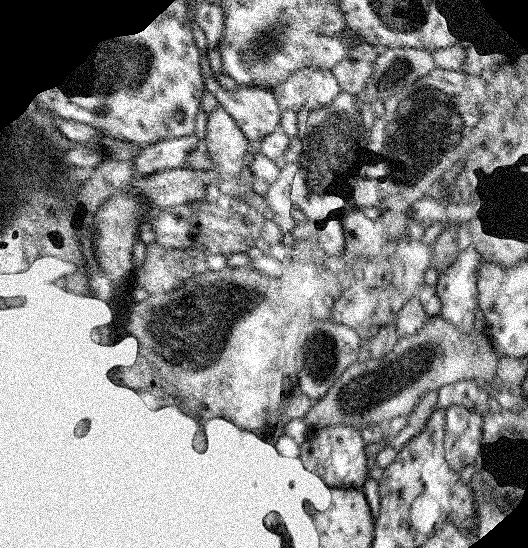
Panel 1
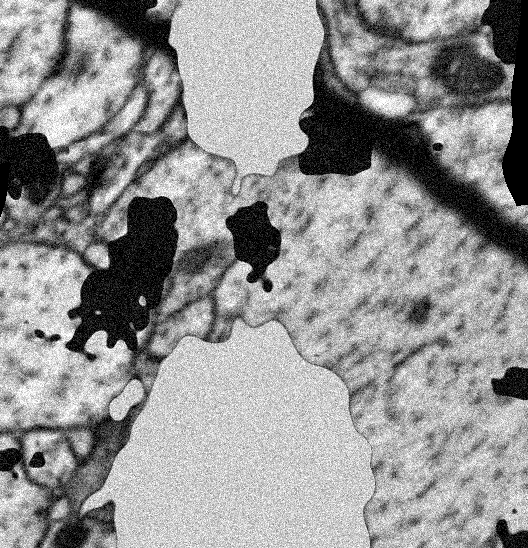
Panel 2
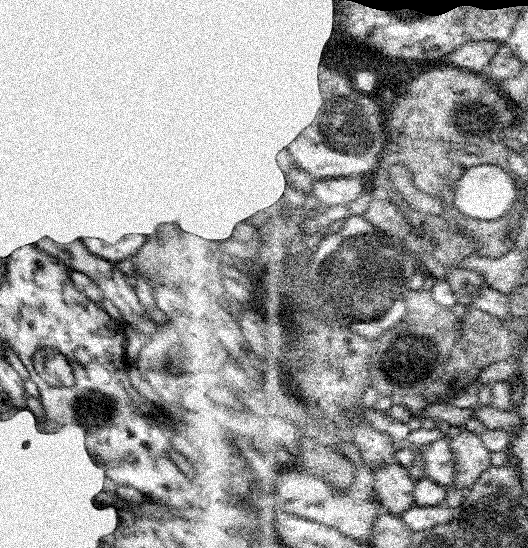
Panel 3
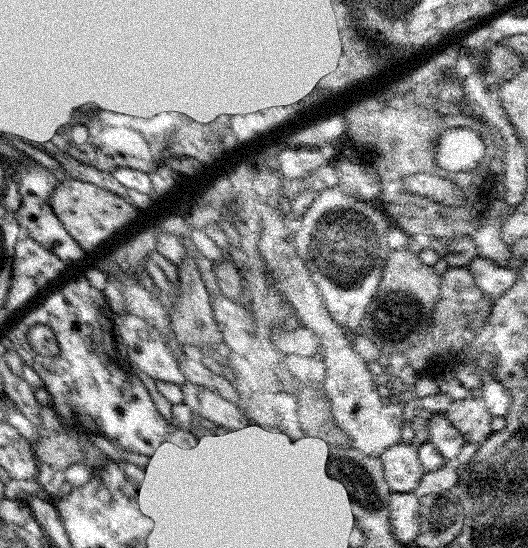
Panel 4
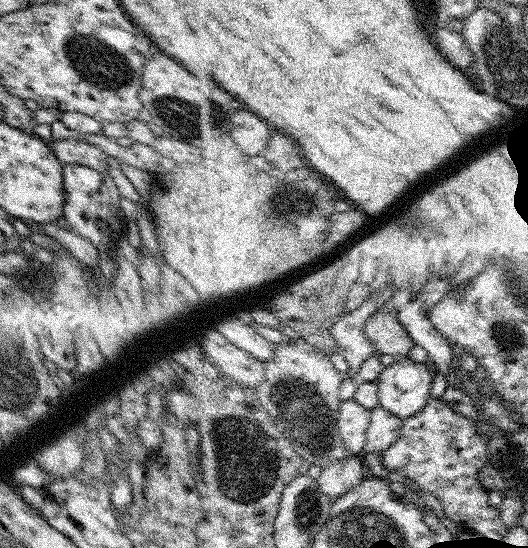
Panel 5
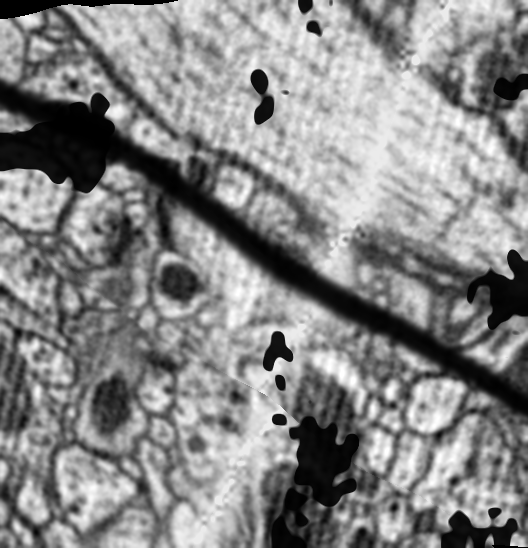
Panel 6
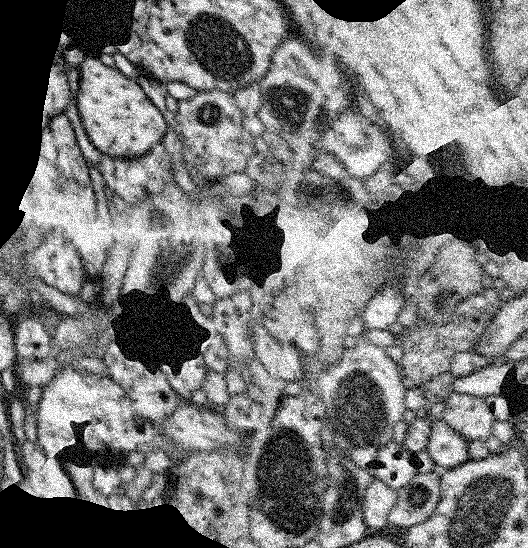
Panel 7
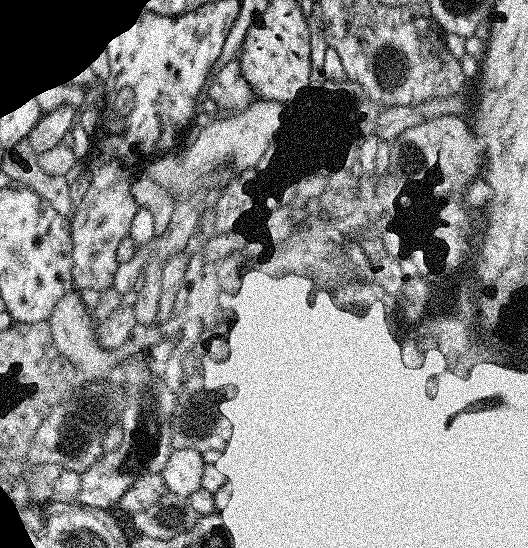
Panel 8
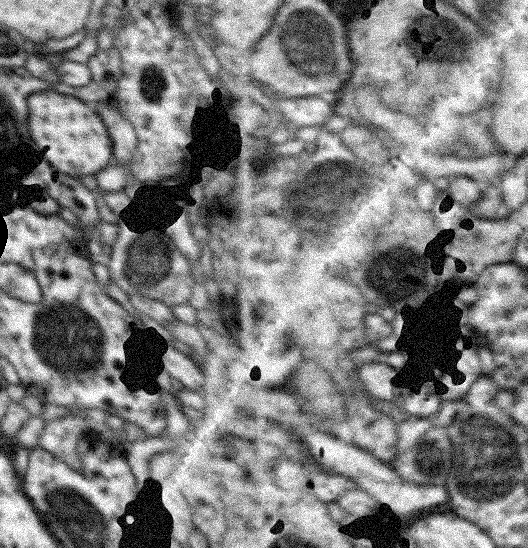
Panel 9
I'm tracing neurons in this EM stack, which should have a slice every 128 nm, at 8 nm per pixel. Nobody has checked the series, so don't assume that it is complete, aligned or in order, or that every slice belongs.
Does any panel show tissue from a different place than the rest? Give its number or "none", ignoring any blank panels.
2

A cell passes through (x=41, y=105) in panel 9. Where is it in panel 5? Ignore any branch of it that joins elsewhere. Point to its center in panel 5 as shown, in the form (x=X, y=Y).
(x=23, y=175)

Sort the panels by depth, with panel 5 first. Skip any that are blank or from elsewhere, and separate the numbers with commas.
5, 6, 1, 7, 8, 4, 3, 9

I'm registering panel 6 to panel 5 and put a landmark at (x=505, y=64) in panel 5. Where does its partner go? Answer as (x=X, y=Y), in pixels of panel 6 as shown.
(x=488, y=71)

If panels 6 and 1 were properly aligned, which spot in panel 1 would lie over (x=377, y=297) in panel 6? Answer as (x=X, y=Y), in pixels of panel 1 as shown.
(x=150, y=232)

